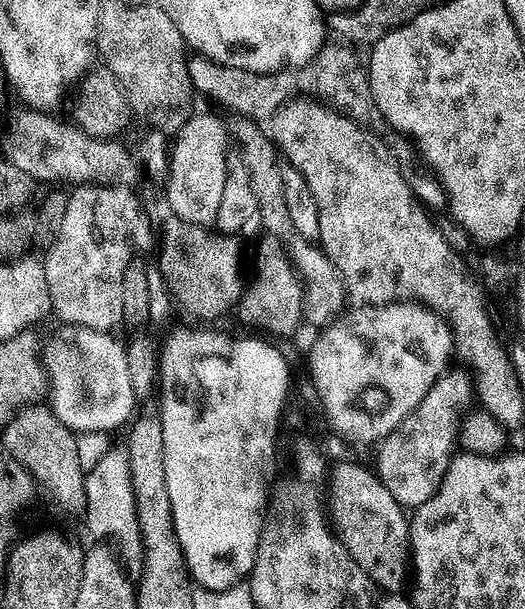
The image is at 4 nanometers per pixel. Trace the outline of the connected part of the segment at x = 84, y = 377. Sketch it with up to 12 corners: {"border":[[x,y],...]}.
{"border":[[77,326],[44,344],[49,407],[75,434],[135,415],[123,341]]}

